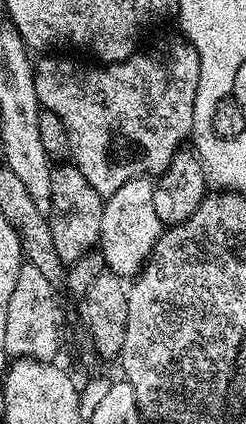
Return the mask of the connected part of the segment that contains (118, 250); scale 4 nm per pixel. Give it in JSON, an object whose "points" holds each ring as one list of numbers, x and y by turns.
{"points":[[146,176,134,177,125,183,125,187,117,187,117,191,113,191,113,195,103,202,101,235,97,248,103,254,107,269,118,277,131,279,138,274,165,228,153,207,154,190,154,184]]}

